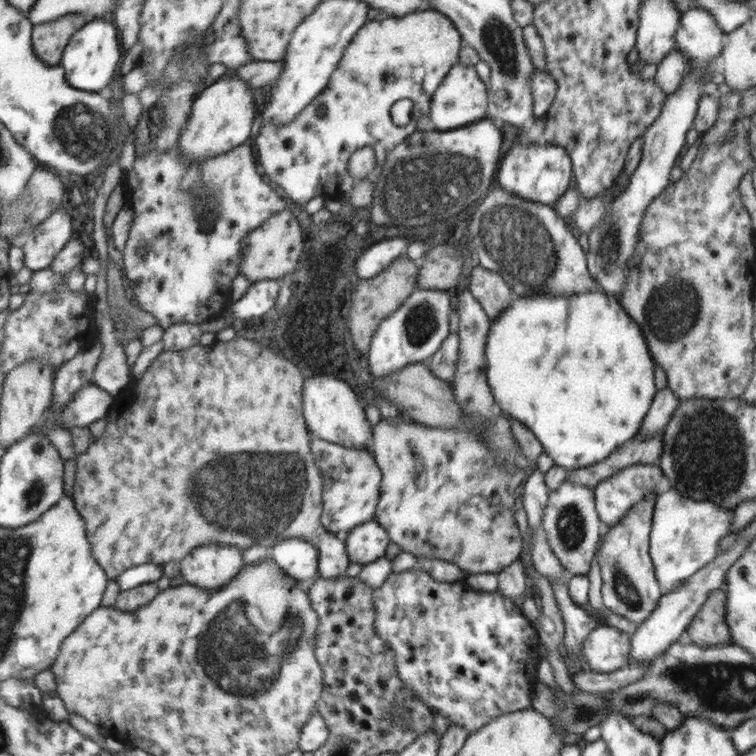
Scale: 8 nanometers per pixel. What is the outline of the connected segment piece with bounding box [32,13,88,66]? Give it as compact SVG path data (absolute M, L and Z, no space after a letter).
M71 13L57 21L35 25L32 41L36 54L51 66L60 65L69 41L87 24L83 16Z

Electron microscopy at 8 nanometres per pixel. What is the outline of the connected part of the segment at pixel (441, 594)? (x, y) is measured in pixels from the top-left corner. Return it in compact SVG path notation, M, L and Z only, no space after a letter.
M419 569L389 573L374 590L376 634L391 648L396 658L396 671L413 698L419 698L433 710L471 734L487 725L492 718L530 708L529 700L537 668L537 634L519 614L519 608L495 590L491 593L468 588L462 580L441 582Z

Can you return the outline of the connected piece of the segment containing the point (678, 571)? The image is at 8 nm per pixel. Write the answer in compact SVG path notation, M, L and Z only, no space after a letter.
M673 488L656 496L652 513L648 554L652 558L661 590L673 592L708 562L719 556L720 542L727 537L734 510L726 510L713 502L696 502L679 496Z

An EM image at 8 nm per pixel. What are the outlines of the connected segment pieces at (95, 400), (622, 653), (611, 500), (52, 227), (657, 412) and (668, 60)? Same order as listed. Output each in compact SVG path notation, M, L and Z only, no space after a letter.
M87 384L57 421L60 428L67 431L75 427L88 427L95 420L106 419L114 404L115 398L108 391L97 384Z
M607 624L593 628L583 641L583 660L591 671L609 673L629 662L629 636Z
M629 465L597 483L593 490L595 508L601 522L605 522L607 527L617 524L643 501L644 496L656 492L656 485L662 475L659 466Z
M55 211L47 220L29 230L21 243L24 264L31 271L51 268L57 255L73 239L73 218Z
M667 386L659 390L651 409L648 410L648 414L644 417L644 421L635 436L642 440L648 440L657 435L668 425L679 404L680 401L668 390Z
M673 50L657 63L652 80L665 94L671 94L677 89L679 80L685 77L687 67L689 67L689 60L681 52Z

